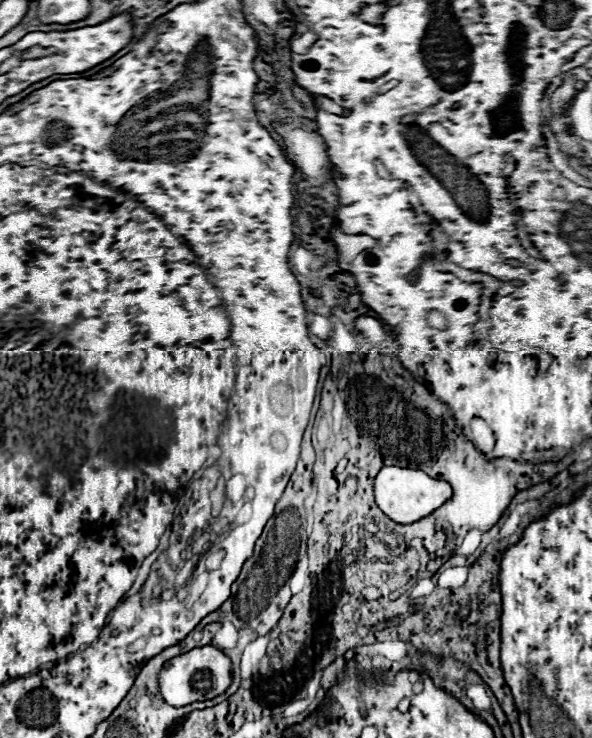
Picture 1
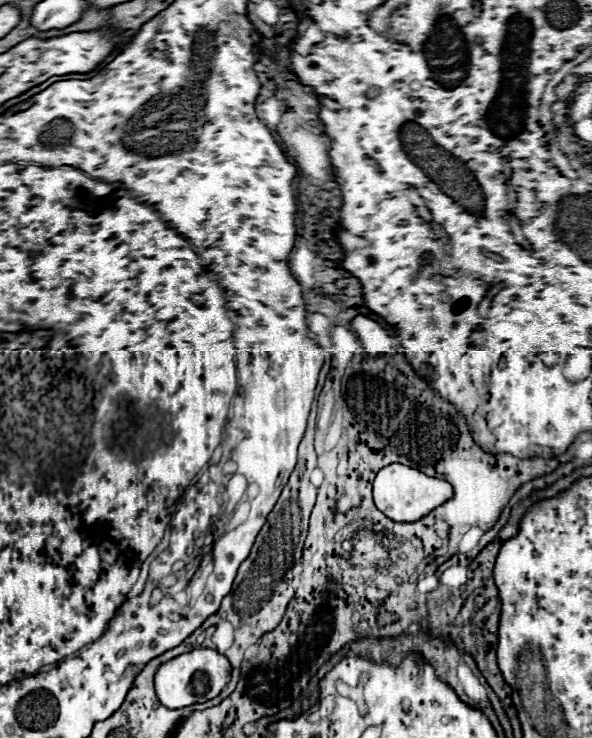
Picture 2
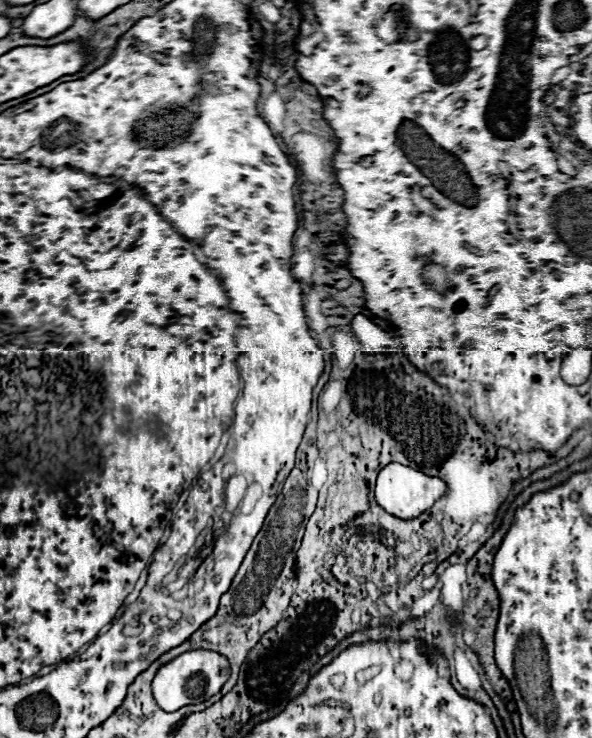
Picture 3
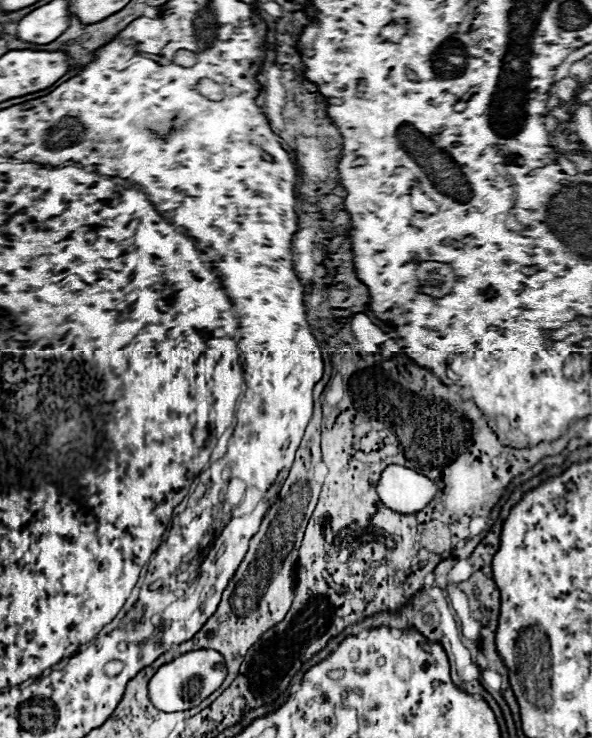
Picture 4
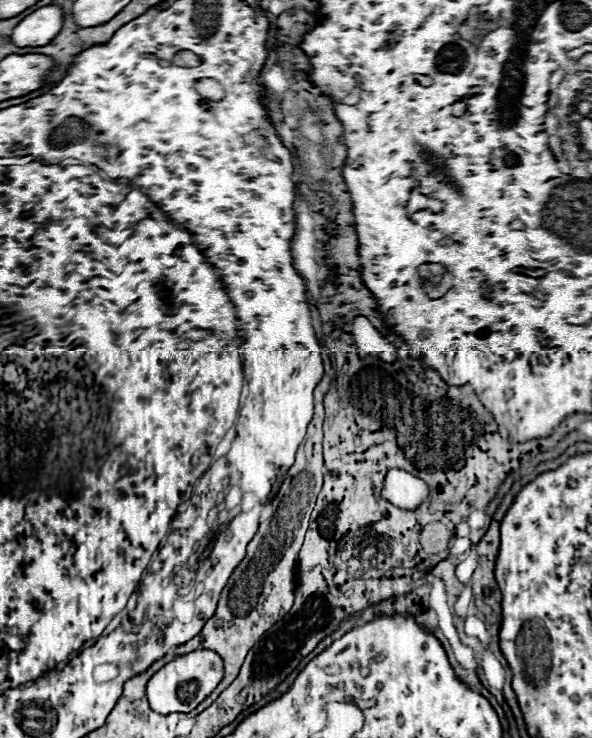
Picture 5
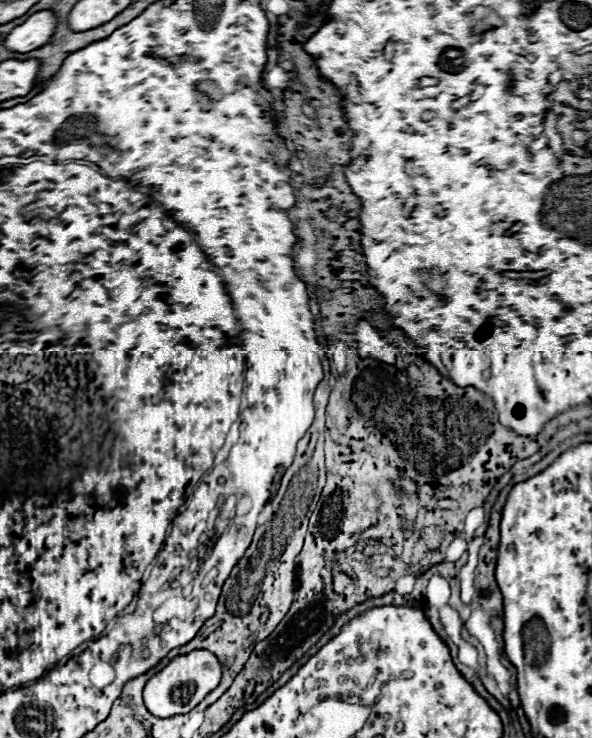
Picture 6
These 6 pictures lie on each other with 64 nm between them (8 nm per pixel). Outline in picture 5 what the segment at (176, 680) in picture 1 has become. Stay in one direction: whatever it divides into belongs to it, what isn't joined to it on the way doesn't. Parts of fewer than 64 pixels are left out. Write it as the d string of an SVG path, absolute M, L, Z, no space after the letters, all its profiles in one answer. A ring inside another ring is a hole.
M194 650L184 656L178 656L176 660L168 662L164 668L160 668L146 686L146 696L150 702L150 708L160 714L172 714L172 712L190 712L194 710L224 678L224 662L222 658L212 650Z

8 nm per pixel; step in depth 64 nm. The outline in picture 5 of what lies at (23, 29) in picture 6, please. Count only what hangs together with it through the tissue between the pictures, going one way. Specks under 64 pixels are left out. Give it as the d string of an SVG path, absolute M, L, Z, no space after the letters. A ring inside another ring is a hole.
M48 4L44 8L28 14L12 32L12 42L20 48L24 46L46 46L50 44L64 24L64 12L58 4Z

